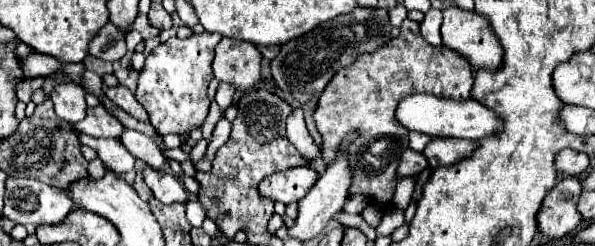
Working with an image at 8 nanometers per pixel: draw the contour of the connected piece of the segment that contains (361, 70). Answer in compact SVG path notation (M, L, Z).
M405 19L399 29L399 37L389 41L385 47L373 53L363 53L353 65L339 69L327 89L323 89L313 115L317 131L323 137L321 151L327 163L335 157L335 149L339 147L343 135L359 129L361 135L351 145L351 167L355 171L351 195L363 193L369 203L379 207L391 207L397 185L395 165L399 165L399 155L407 149L409 131L399 127L399 121L395 119L395 103L411 93L431 93L437 97L465 101L469 99L473 83L471 65L463 55L445 45L429 45L419 35L419 23L411 19Z

